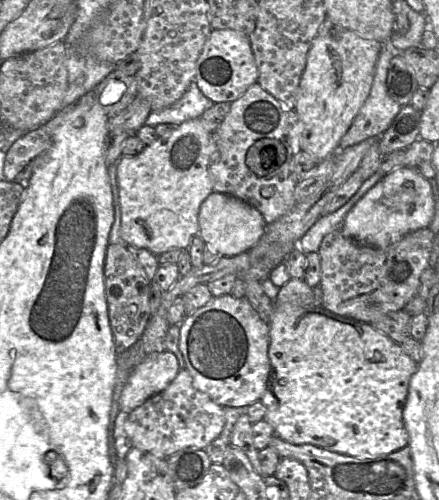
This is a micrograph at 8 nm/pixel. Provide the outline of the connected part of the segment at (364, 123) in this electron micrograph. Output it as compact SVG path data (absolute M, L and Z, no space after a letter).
M383 43L369 95L341 138L339 149L345 149L371 137L380 137L402 108L389 96L386 87L389 64L396 53L399 52L389 43Z

